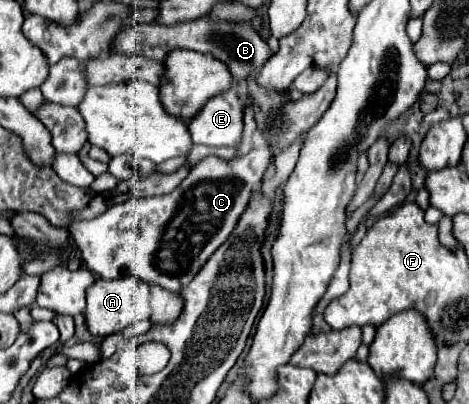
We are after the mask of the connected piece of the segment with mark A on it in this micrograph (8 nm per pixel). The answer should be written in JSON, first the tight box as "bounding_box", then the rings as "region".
{"bounding_box":[86,277,150,339],"region":[[[118,277],[118,279],[98,279],[86,291],[86,327],[88,331],[102,339],[114,333],[120,333],[134,325],[136,321],[150,319],[150,303],[148,303],[148,283],[140,281],[138,277]]]}

